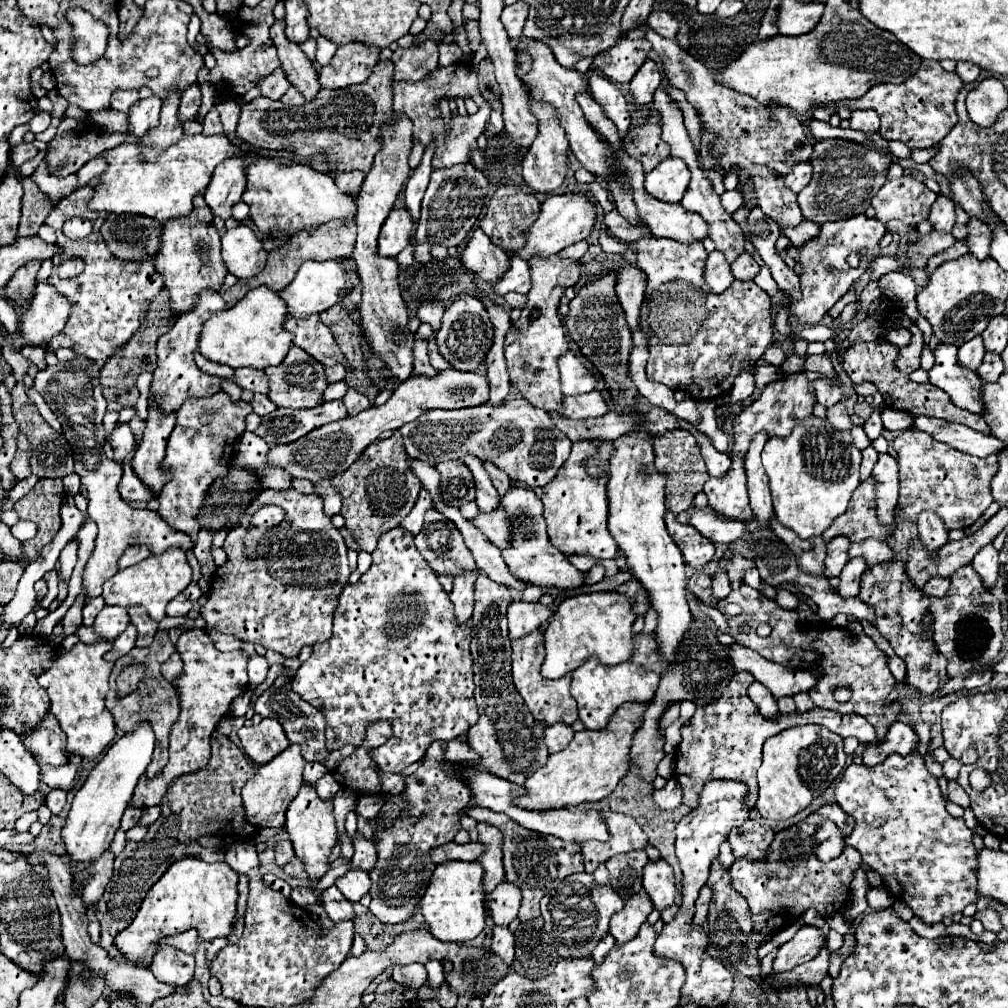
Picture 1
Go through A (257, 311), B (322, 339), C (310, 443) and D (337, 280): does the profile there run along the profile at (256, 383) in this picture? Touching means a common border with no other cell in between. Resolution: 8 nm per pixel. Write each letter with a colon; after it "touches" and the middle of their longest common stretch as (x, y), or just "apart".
A: touches (249, 367)
B: apart
C: apart
D: apart

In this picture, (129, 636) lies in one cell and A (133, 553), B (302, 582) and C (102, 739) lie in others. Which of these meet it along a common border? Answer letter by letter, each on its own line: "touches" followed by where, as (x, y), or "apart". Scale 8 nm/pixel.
A: apart
B: apart
C: touches (106, 652)

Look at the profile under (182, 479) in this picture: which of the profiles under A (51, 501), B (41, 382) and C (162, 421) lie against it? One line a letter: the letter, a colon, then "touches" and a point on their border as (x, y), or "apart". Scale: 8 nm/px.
A: apart
B: touches (173, 527)
C: touches (164, 454)

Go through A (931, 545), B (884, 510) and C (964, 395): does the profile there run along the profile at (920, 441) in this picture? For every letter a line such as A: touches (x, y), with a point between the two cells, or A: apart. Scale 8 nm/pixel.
A: touches (936, 515)
B: touches (898, 491)
C: apart

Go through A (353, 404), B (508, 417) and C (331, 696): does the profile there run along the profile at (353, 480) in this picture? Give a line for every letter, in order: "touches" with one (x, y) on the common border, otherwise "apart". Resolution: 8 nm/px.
A: apart
B: touches (403, 445)
C: touches (382, 535)

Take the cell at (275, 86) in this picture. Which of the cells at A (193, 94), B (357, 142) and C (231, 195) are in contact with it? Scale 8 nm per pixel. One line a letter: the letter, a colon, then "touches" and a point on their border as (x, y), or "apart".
A: apart
B: touches (270, 98)
C: apart

